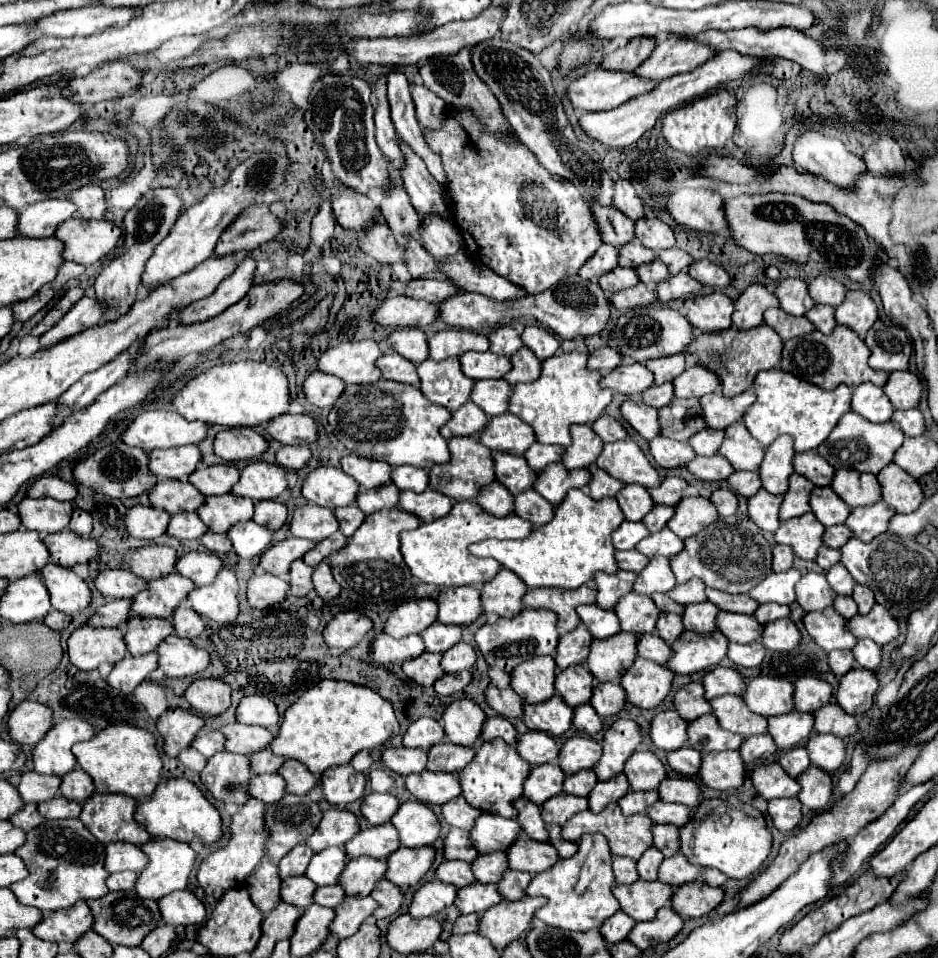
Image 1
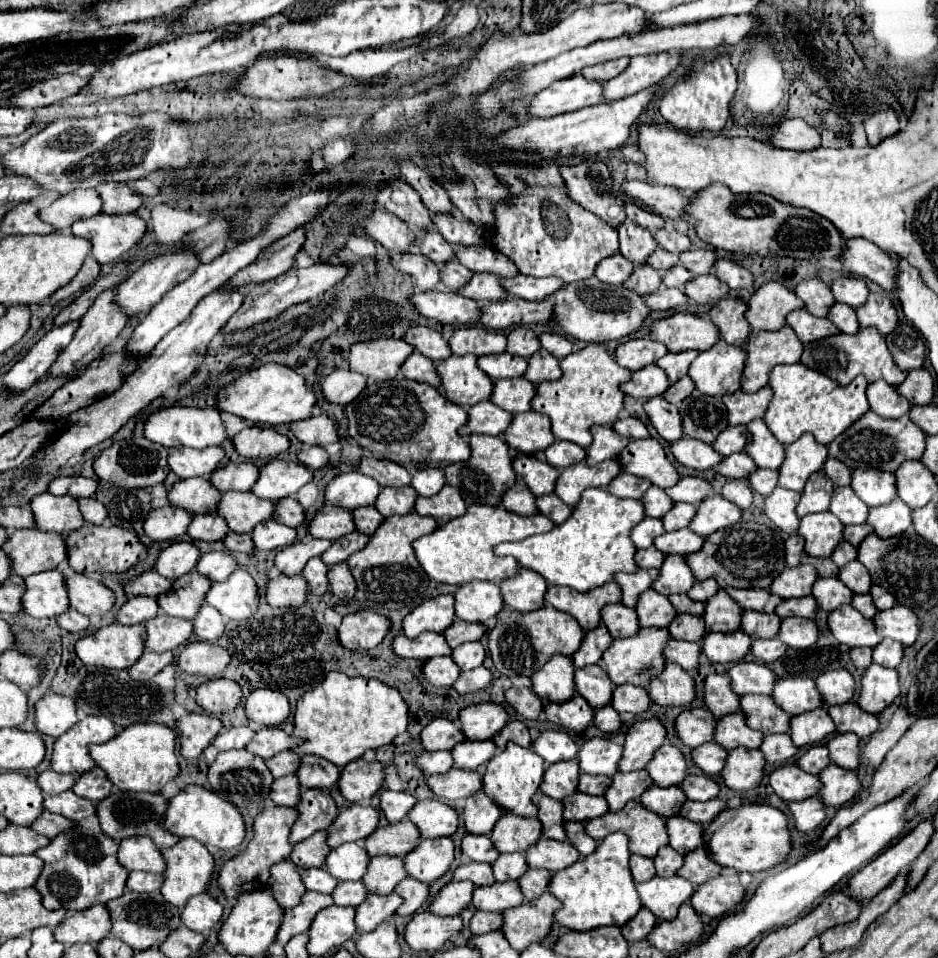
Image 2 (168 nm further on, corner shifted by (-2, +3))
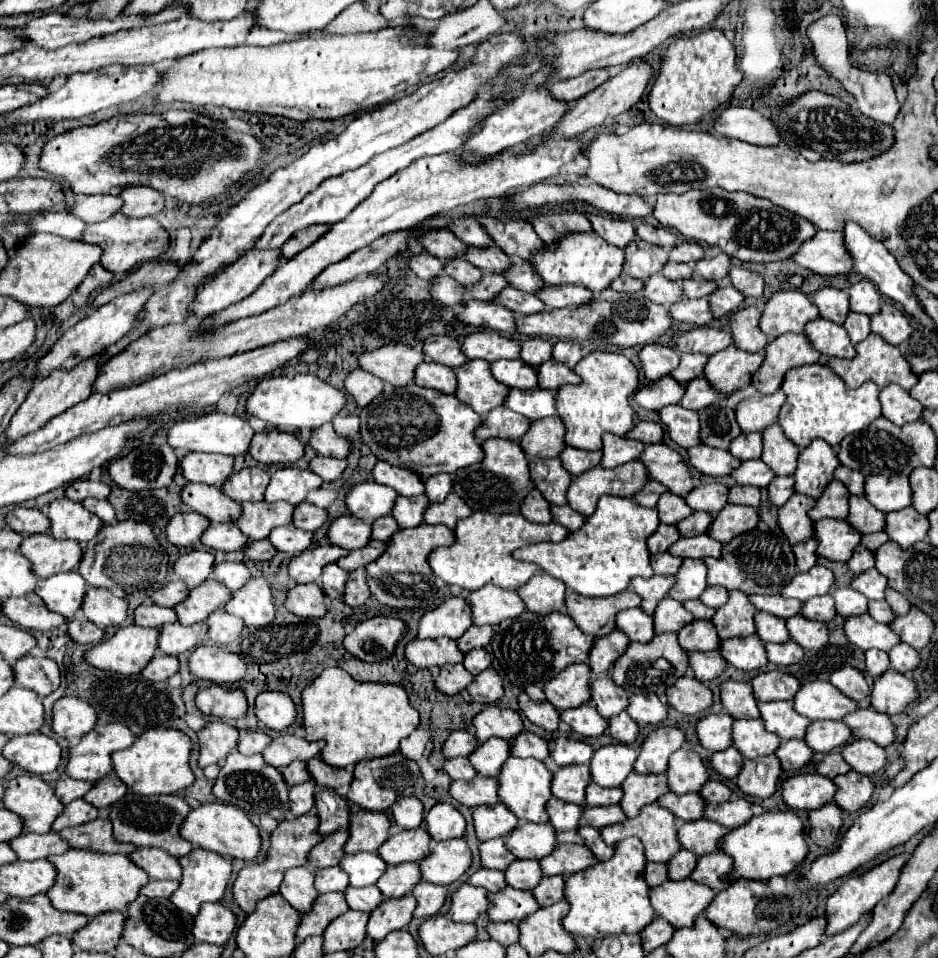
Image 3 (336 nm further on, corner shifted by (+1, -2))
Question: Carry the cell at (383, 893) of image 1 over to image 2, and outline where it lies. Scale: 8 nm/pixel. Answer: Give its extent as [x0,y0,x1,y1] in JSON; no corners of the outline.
[396,876,428,916]

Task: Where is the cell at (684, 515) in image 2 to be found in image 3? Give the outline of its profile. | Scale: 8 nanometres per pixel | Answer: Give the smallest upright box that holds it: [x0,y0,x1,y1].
[677,511,713,537]

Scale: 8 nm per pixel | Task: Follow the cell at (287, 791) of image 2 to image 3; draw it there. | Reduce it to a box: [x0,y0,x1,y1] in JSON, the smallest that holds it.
[289,781,315,817]

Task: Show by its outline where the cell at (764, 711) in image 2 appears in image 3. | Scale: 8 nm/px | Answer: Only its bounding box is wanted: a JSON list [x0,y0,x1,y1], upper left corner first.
[759,701,811,741]

